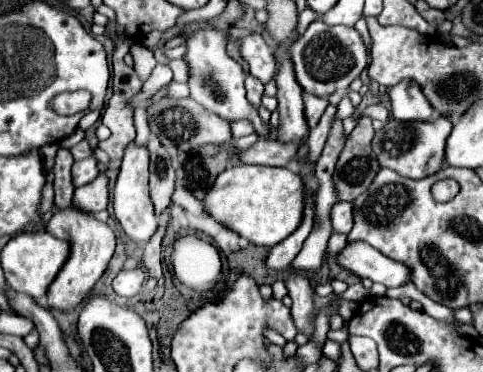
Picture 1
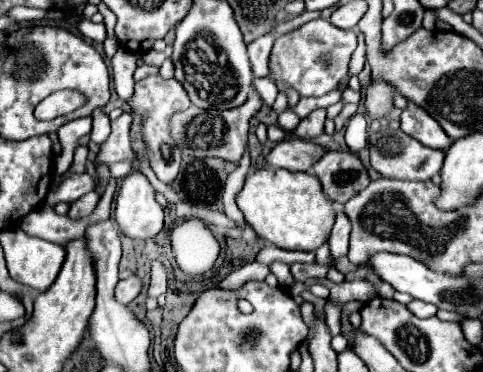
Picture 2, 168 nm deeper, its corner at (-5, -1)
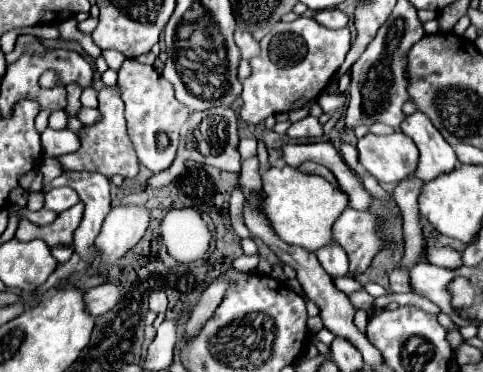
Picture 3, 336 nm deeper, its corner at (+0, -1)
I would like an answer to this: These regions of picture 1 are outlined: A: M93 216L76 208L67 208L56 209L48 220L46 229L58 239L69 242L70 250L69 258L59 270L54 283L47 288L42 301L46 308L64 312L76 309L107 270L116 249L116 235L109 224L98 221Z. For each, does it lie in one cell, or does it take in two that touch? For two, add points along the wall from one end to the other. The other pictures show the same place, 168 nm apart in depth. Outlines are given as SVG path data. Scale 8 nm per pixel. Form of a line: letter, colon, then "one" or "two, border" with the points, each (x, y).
A: one

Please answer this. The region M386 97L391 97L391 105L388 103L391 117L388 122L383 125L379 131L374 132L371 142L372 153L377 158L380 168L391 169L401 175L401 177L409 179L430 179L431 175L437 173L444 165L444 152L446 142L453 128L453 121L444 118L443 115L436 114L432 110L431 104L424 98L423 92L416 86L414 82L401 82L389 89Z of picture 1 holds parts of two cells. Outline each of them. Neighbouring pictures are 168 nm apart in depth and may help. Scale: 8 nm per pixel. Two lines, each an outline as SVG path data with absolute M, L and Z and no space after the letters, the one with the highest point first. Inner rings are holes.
M401 82L389 89L386 97L391 97L391 105L388 103L391 117L403 122L430 122L436 117L435 110L424 98L423 92L414 82Z
M438 114L430 122L403 122L390 117L383 128L374 132L372 153L380 168L391 169L409 179L430 179L444 165L446 142L452 128L453 121Z

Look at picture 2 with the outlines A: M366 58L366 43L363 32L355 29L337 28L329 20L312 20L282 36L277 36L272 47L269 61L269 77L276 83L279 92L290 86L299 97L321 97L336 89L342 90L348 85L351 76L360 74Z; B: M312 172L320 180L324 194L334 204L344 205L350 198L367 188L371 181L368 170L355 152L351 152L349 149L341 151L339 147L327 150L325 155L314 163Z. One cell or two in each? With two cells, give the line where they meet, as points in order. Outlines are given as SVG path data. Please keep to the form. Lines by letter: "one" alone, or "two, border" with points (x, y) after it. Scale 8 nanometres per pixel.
A: two, border (357, 30), (356, 46), (351, 53), (348, 64), (348, 72), (351, 75)
B: one

